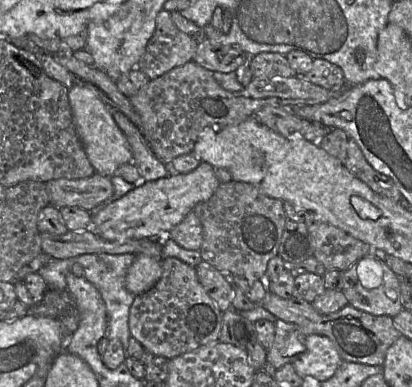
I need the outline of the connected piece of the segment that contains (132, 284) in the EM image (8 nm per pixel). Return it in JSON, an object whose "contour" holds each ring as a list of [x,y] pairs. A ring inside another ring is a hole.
{"contour":[[[137,254],[126,273],[125,285],[135,296],[150,290],[162,276],[162,258]]]}

